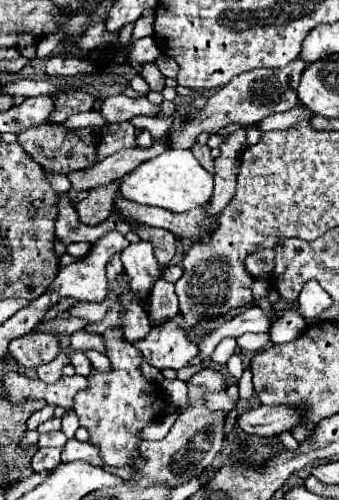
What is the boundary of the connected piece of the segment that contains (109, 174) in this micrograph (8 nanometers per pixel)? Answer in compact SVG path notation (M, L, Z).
M159 141L153 143L153 147L149 149L141 149L141 147L133 147L133 149L121 149L109 157L105 157L103 161L95 163L93 167L85 169L85 171L73 171L69 173L69 181L71 181L71 189L69 189L69 199L75 201L77 193L81 191L89 191L101 185L107 185L115 179L121 179L125 173L131 173L139 163L153 159L155 155L161 155L163 151L167 151L167 145L161 145Z

